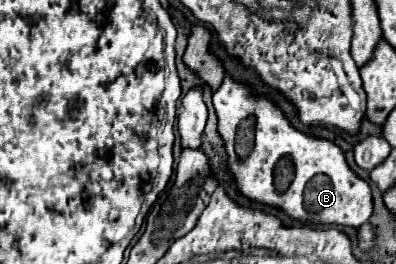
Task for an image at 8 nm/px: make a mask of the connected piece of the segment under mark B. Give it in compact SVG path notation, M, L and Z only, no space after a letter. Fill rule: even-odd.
M226 76L218 92L214 92L212 104L218 116L218 134L224 140L224 150L228 156L228 170L234 176L236 190L242 196L254 202L274 206L284 214L288 214L290 218L302 222L336 224L350 228L358 228L364 222L368 222L372 214L370 186L348 168L344 154L336 144L328 140L316 140L298 132L296 128L290 126L290 122L272 102L268 102L266 98L252 96L248 84L240 84L230 76ZM250 116L256 120L254 126L256 142L252 154L240 162L234 152L234 138L240 122ZM274 168L276 168L278 186L284 188L294 178L284 192L276 190ZM252 184L260 184L260 186L252 186Z

